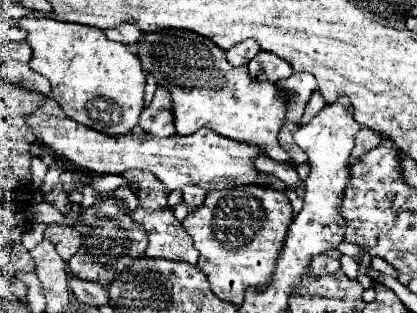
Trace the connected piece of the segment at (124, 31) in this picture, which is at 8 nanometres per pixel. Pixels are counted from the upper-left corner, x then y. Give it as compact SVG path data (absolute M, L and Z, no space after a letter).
M119 24L111 30L105 30L105 34L111 38L111 40L117 40L117 42L123 42L123 44L133 44L139 40L141 36L141 30L135 28L135 24Z

